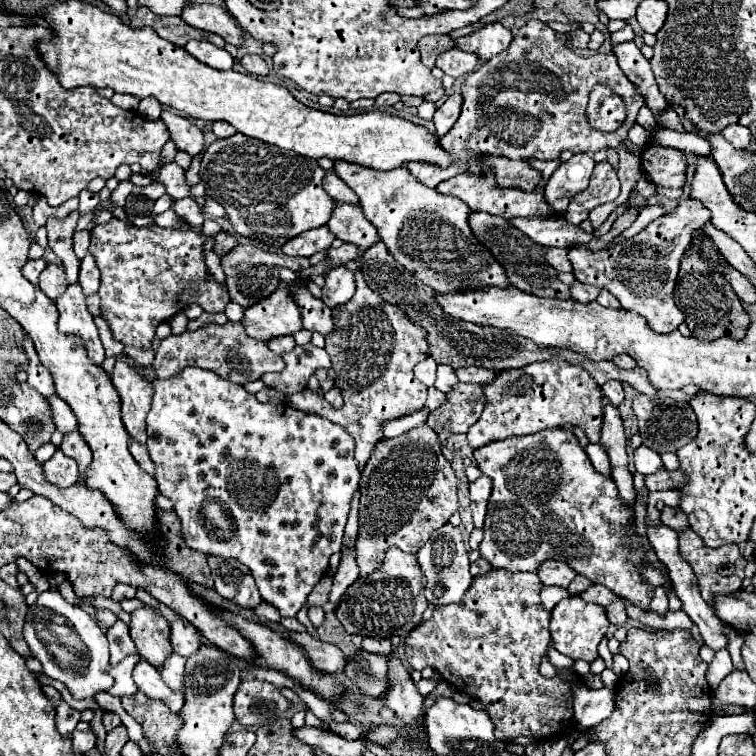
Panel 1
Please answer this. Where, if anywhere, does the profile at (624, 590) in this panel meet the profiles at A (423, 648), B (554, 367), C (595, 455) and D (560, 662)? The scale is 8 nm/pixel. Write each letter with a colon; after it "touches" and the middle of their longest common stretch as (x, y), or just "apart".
A: touches (514, 572)
B: touches (519, 435)
C: touches (593, 466)
D: apart

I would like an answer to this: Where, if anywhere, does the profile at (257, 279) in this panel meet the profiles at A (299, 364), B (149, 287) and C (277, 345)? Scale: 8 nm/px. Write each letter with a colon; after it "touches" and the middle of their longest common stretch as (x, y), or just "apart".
A: apart
B: touches (227, 290)
C: apart

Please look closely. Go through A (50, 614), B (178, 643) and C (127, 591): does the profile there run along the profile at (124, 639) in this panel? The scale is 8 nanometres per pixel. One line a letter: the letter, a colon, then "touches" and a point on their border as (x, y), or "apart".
A: touches (108, 647)
B: apart
C: apart

